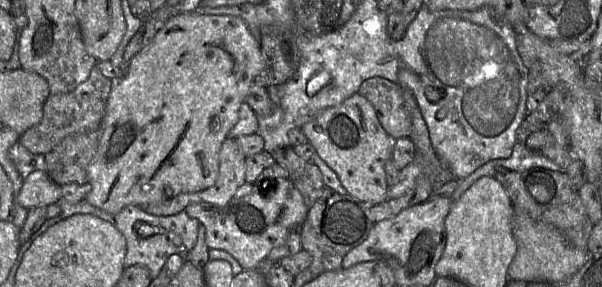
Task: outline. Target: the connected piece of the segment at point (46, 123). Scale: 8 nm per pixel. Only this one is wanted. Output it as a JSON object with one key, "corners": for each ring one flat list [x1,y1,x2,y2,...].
{"corners":[[97,65,88,79,68,93,49,94,43,108,41,121,20,135,20,143,33,154,53,150,65,137,75,133,92,132,100,127,106,103,112,89,112,81,105,77]]}

